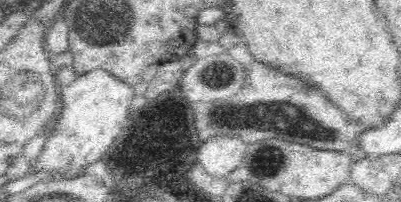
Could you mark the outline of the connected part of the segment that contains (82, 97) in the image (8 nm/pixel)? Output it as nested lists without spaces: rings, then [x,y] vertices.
[[[93,69],[79,73],[69,85],[59,87],[59,98],[63,110],[55,128],[55,144],[49,142],[43,148],[34,167],[29,167],[28,174],[43,170],[67,174],[91,162],[97,162],[101,154],[107,152],[107,148],[115,142],[115,138],[121,136],[121,128],[127,120],[135,92],[133,85],[121,82],[119,78],[109,74],[108,70]]]

